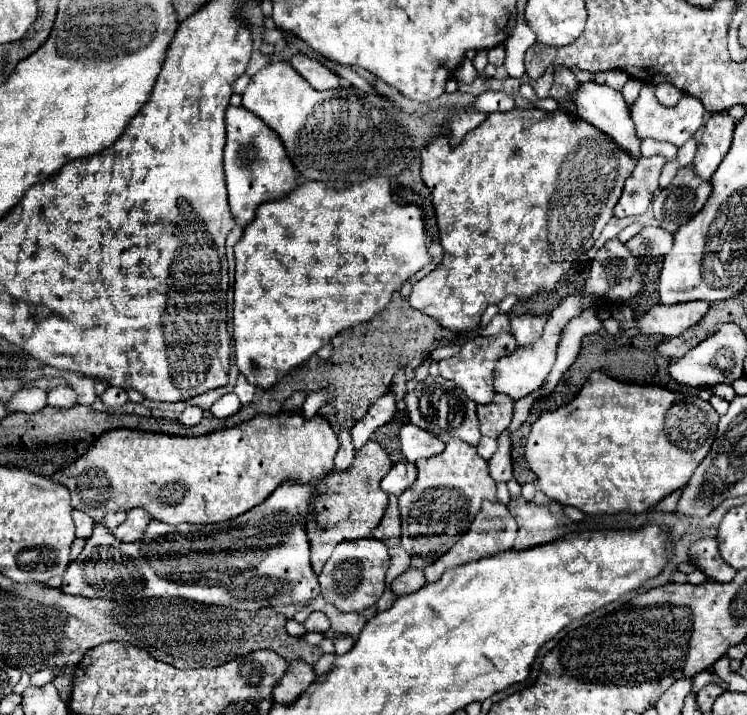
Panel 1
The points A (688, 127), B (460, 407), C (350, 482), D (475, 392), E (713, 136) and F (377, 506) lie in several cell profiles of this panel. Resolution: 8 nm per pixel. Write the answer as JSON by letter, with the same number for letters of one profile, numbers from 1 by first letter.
{"A":1,"B":2,"C":3,"D":4,"E":5,"F":3}

